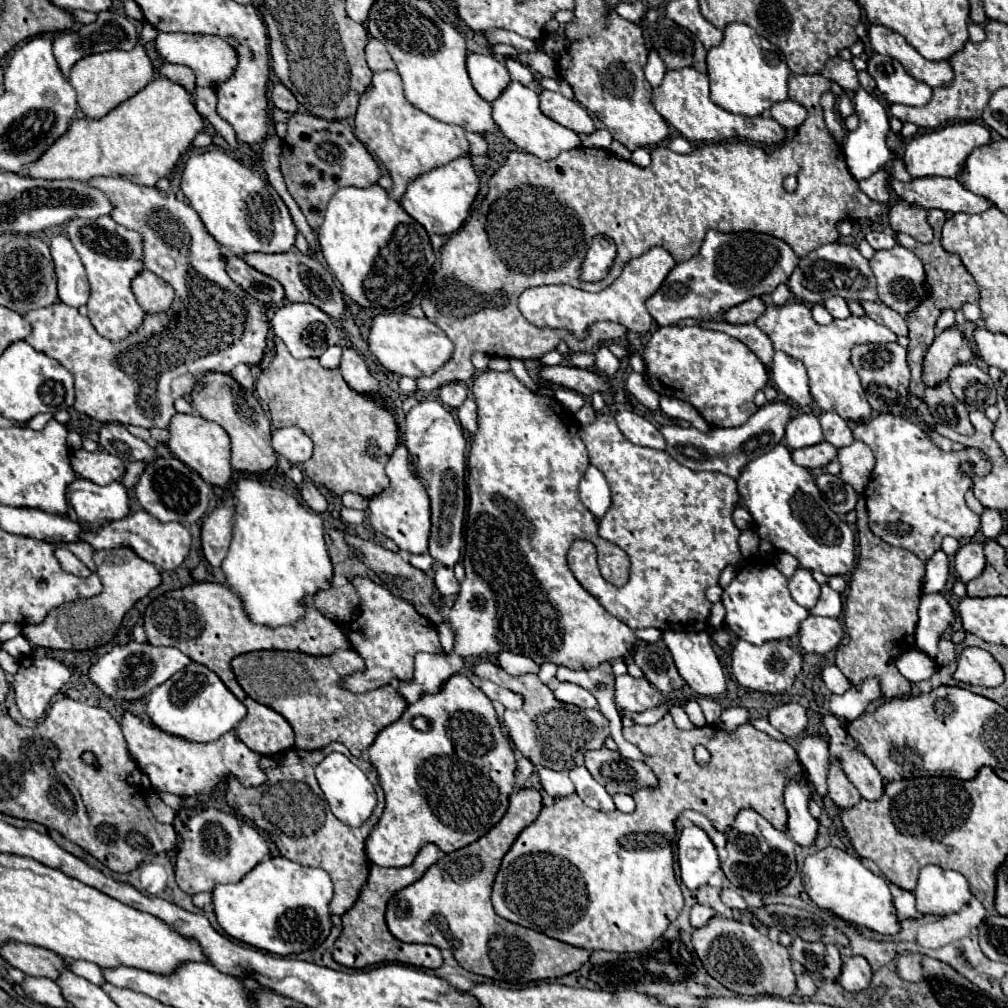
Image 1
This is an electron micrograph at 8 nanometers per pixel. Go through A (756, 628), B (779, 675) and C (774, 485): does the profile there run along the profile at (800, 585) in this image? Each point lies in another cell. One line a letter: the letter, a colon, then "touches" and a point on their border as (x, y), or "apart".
A: touches (793, 597)
B: apart
C: touches (805, 567)

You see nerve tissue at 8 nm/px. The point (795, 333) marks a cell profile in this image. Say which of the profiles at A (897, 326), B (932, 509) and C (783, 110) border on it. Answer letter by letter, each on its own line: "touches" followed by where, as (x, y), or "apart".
A: touches (882, 325)
B: touches (862, 420)
C: apart

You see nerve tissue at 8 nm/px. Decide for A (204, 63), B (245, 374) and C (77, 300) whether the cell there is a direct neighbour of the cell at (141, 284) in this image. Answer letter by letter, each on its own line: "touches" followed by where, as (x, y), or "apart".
A: apart
B: apart
C: apart

